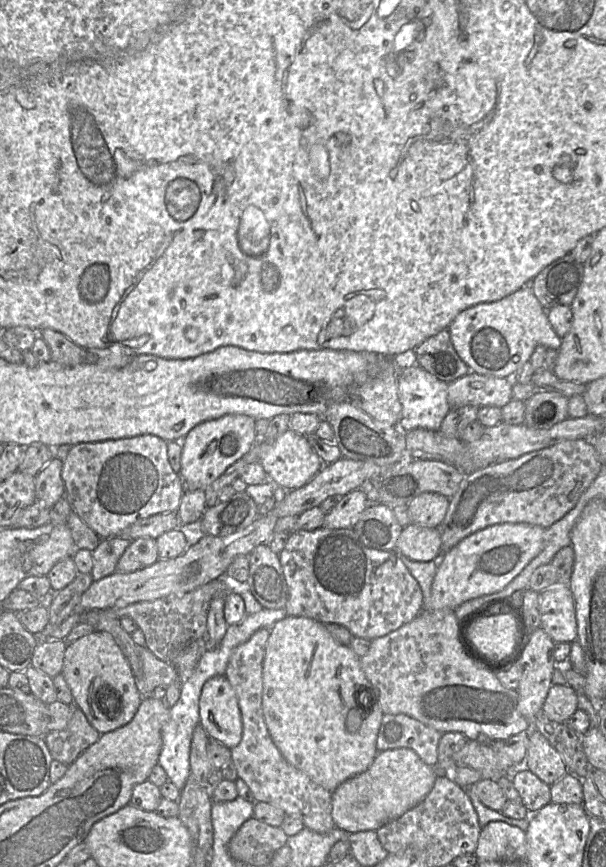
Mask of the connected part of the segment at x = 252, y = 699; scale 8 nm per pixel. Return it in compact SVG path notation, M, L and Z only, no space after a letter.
M270 628L257 630L249 640L234 648L229 657L225 676L236 693L242 718L242 738L240 743L231 749L231 761L236 768L238 778L242 779L251 790L255 802L265 802L280 808L286 815L300 819L305 828L325 834L335 827L332 818L332 793L314 783L306 774L284 759L272 741L264 720L262 710L262 669L269 635Z

